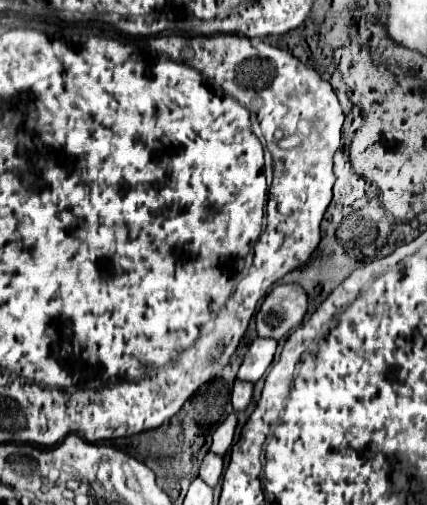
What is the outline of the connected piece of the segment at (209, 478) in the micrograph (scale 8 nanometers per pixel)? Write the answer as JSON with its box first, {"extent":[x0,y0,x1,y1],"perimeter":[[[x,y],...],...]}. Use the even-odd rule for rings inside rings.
{"extent":[199,453,223,487],"perimeter":[[[207,453],[205,459],[203,459],[203,463],[201,463],[199,477],[201,477],[209,487],[215,487],[217,481],[221,479],[221,473],[223,473],[223,457]]]}

